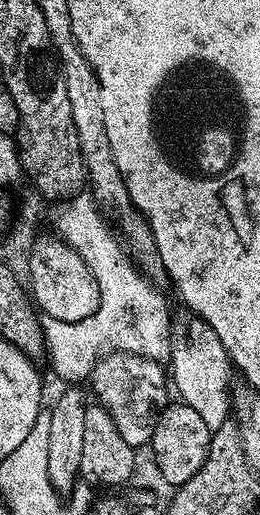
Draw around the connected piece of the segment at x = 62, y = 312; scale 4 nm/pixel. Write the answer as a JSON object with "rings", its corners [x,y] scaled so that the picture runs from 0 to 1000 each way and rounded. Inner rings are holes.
{"rings":[[[227,458],[142,460],[127,468],[108,501],[108,544],[135,592],[181,616],[258,625],[312,625],[331,614],[362,614],[385,588],[385,561],[315,497],[269,482]]]}

